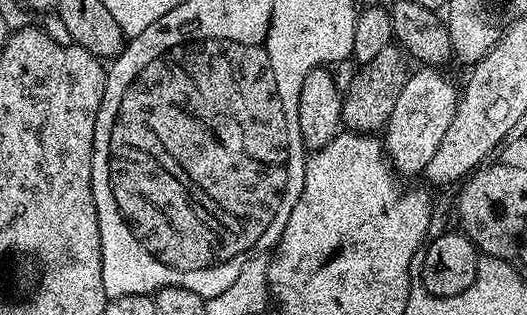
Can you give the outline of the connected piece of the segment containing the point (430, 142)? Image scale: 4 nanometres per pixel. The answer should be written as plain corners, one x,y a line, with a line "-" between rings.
419,67
408,76
405,87
401,87
401,95
397,95
397,103
393,107
393,115
389,115
385,126
385,148
390,156
396,173
422,174
426,170
429,159
437,152
441,139
449,123
453,123
453,115
457,111
457,103
461,92
460,86
454,85
439,67

